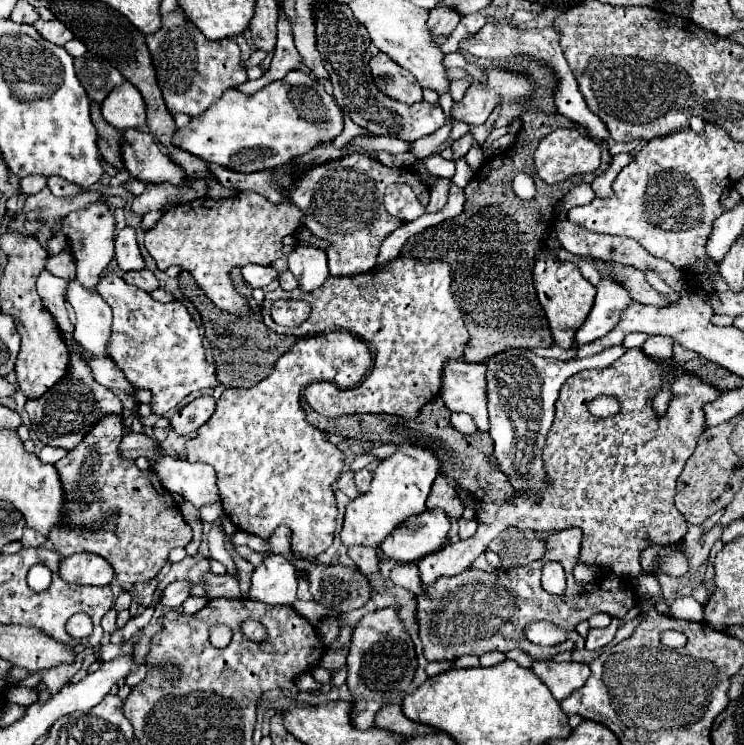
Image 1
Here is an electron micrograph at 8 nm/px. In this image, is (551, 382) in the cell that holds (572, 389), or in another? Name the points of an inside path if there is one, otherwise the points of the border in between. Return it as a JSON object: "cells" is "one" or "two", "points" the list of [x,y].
{"cells":"two","points":[[547,438],[547,434],[553,425],[557,398],[559,398],[561,386],[567,381],[567,378],[583,370],[606,368],[618,359]]}

